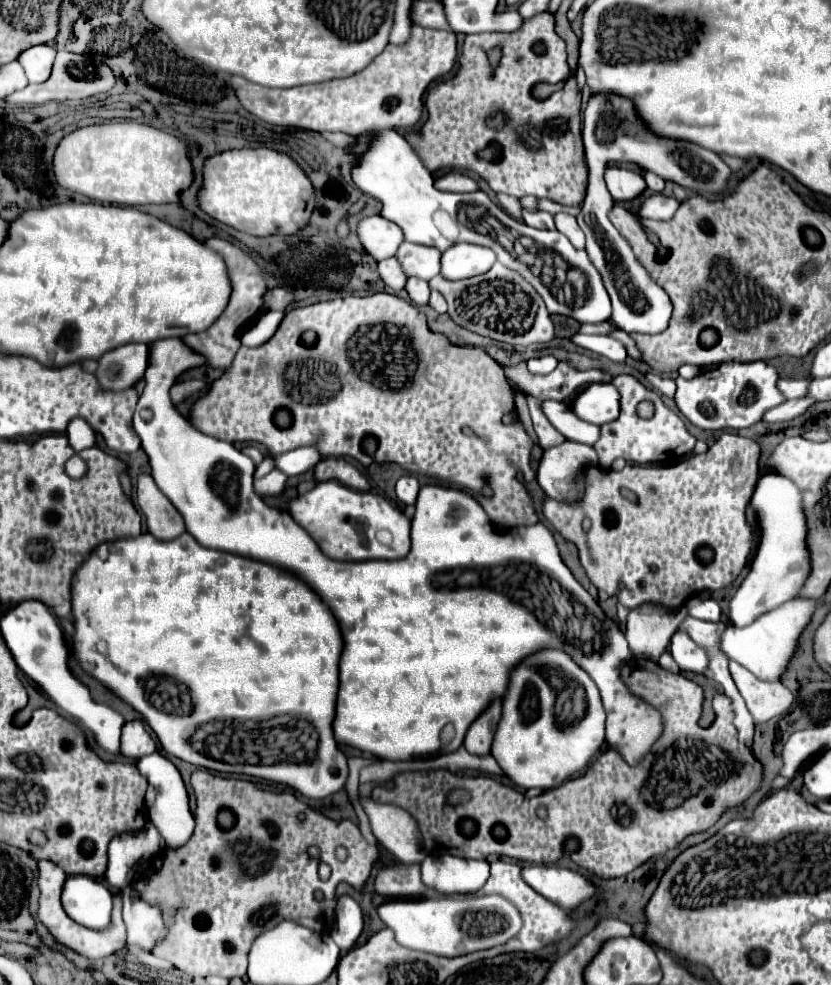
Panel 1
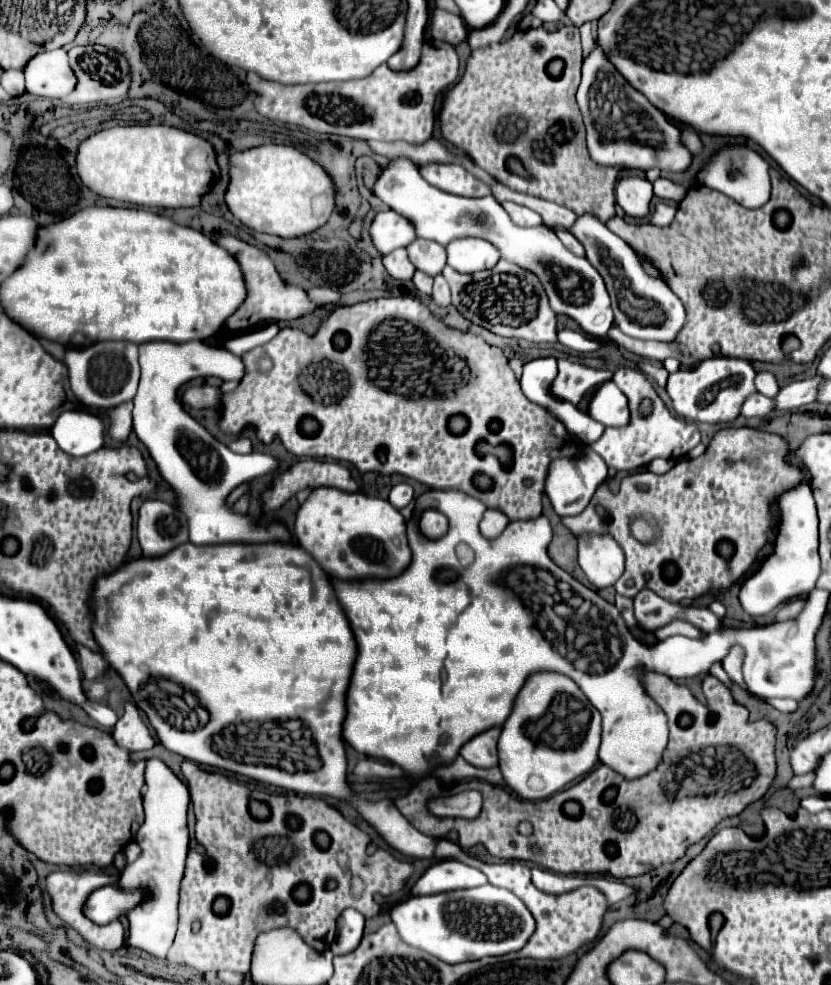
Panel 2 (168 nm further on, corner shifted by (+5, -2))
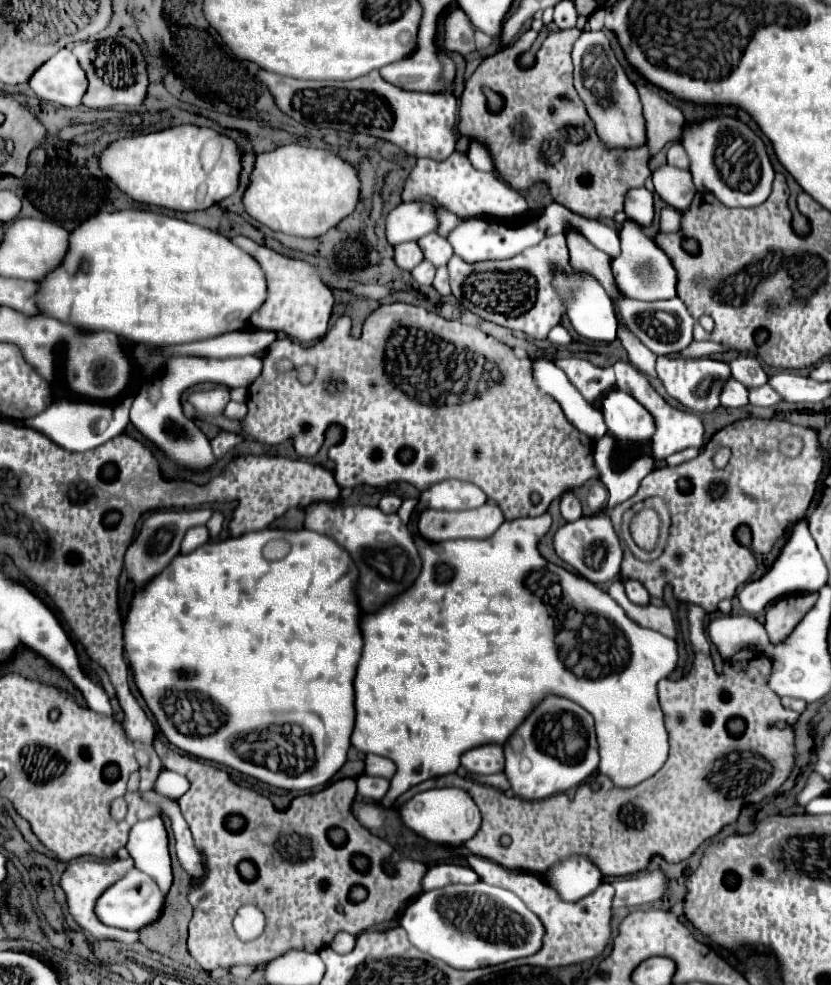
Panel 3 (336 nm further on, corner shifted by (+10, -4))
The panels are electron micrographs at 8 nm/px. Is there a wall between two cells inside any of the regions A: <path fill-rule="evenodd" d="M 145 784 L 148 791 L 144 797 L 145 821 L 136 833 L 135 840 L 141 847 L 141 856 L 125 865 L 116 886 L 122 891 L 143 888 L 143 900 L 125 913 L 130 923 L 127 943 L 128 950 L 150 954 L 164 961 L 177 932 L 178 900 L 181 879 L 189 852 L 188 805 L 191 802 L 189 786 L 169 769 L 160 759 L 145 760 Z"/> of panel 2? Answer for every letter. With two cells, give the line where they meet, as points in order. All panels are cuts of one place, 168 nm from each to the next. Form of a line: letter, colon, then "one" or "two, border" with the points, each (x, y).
A: one

